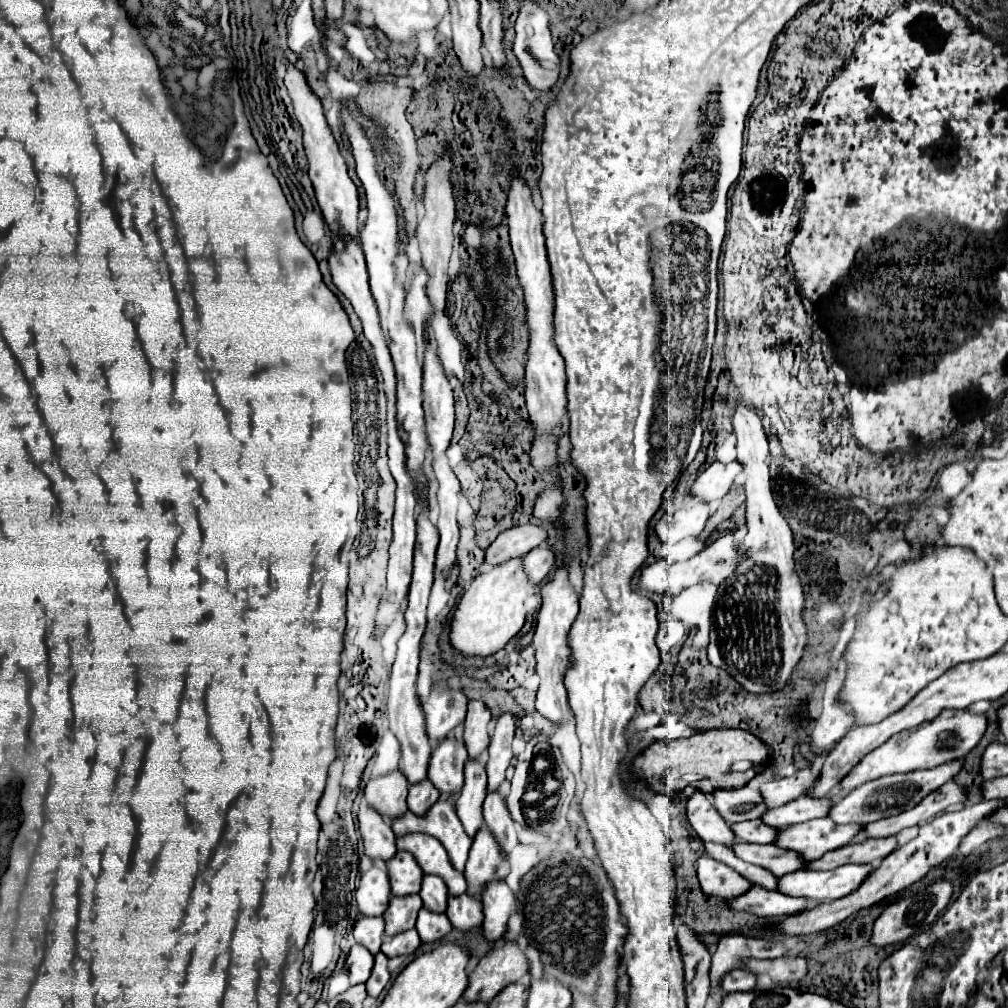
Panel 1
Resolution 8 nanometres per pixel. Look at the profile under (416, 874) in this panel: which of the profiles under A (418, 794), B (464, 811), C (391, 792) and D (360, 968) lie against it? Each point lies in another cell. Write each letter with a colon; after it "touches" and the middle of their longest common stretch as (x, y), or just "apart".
A: apart
B: apart
C: apart
D: apart

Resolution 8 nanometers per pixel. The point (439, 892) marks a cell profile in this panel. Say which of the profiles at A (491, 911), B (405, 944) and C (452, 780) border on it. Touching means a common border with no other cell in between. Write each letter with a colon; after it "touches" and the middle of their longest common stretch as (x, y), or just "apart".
A: apart
B: apart
C: apart

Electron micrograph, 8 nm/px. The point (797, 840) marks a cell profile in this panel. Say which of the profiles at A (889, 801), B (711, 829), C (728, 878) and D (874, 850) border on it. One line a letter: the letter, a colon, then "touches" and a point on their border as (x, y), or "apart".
A: touches (843, 824)
B: apart
C: apart
D: touches (832, 850)

